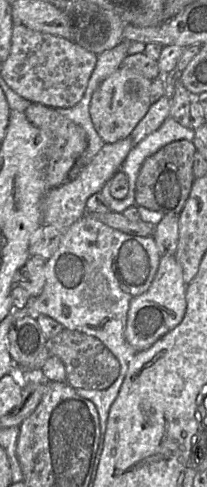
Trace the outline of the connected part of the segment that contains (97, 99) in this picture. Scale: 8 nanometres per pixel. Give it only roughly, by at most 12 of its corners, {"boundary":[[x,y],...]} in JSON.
{"boundary":[[119,67],[95,90],[90,116],[105,143],[129,137],[152,80]]}

